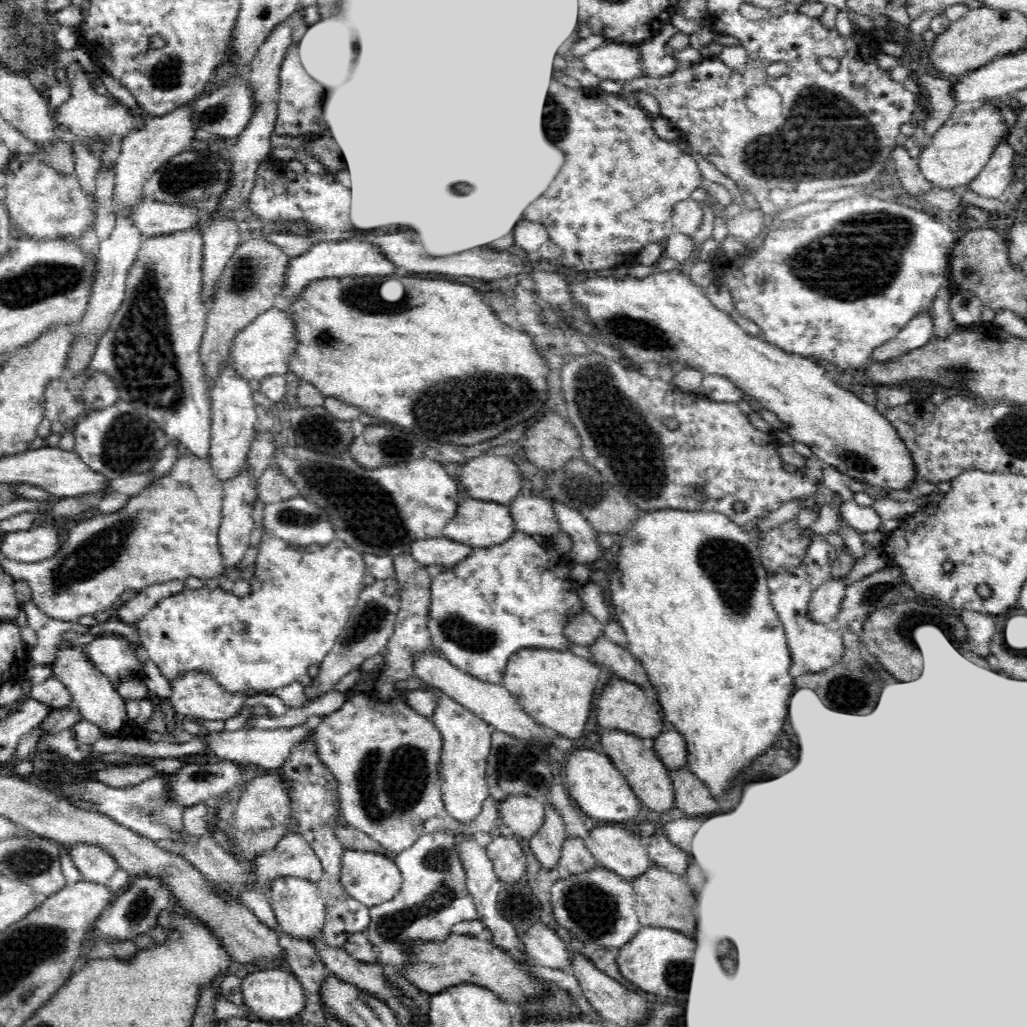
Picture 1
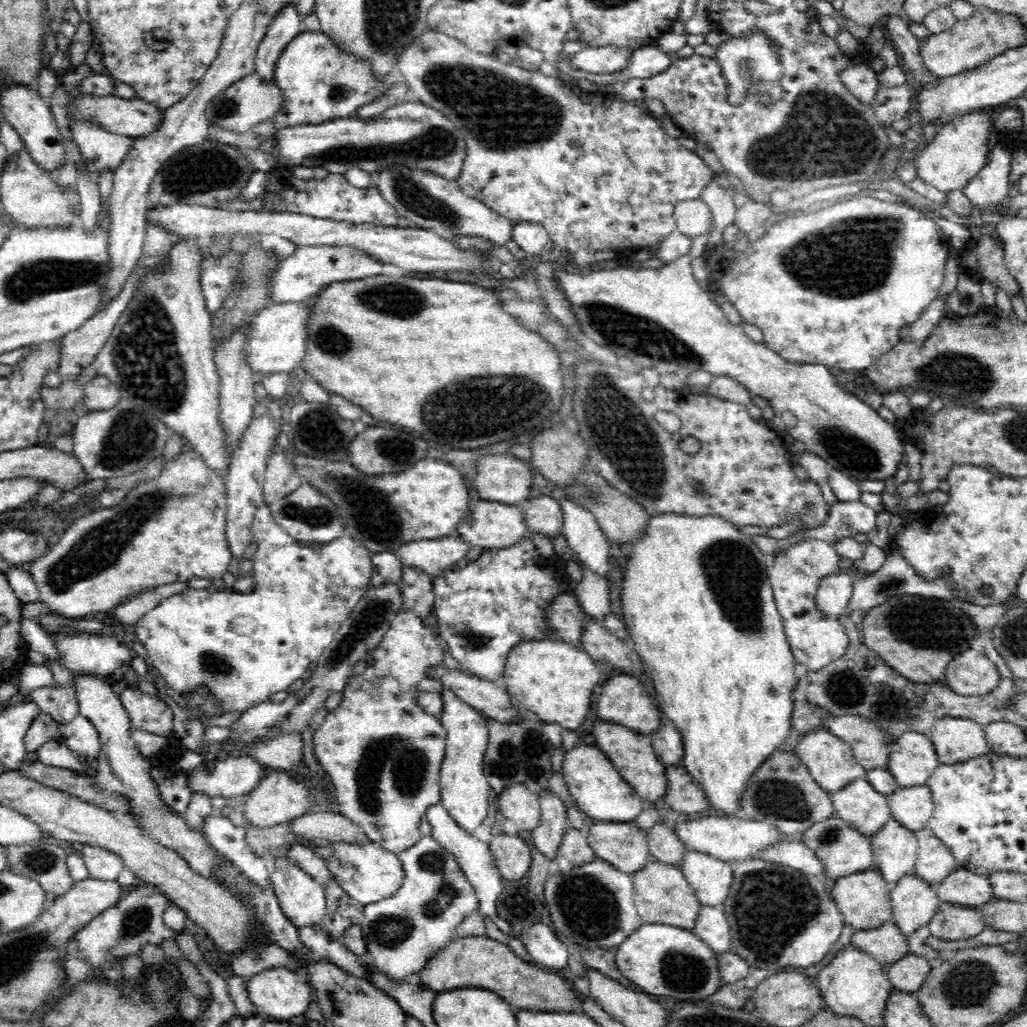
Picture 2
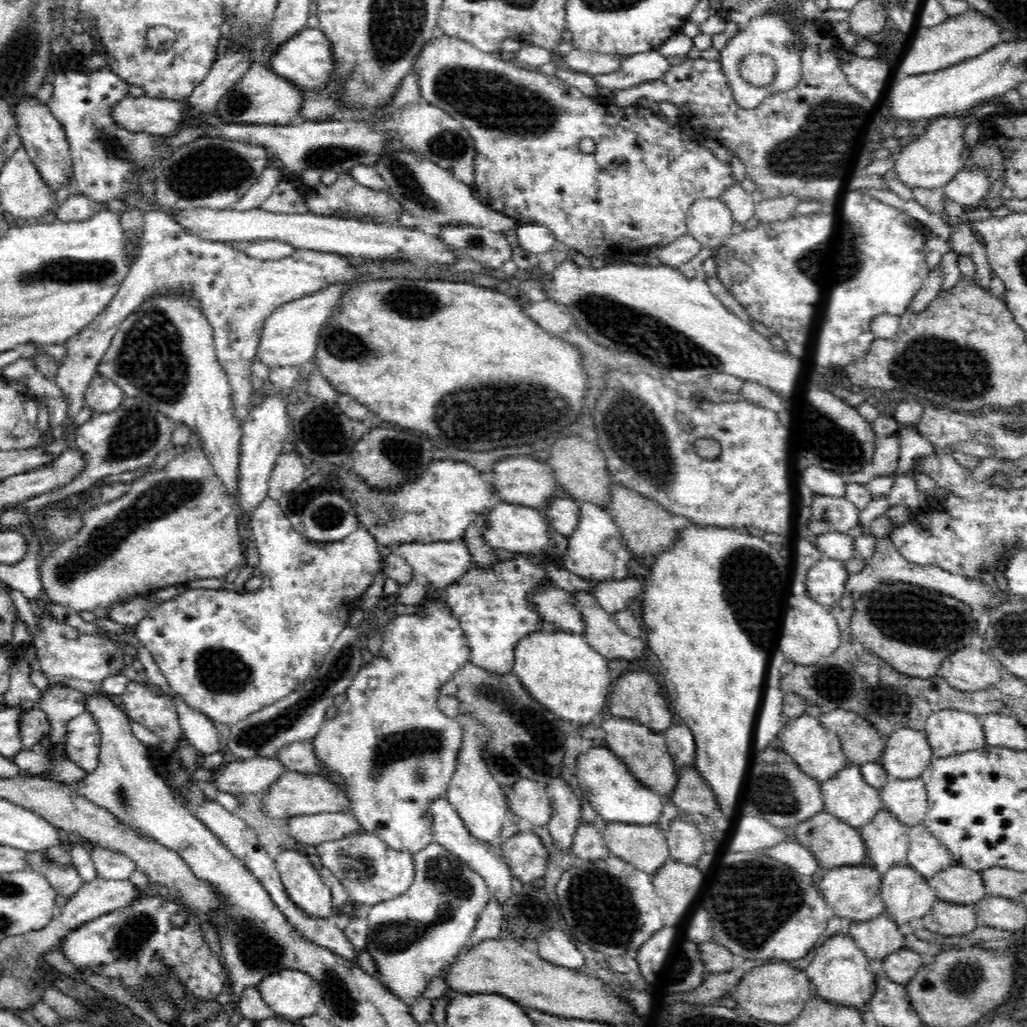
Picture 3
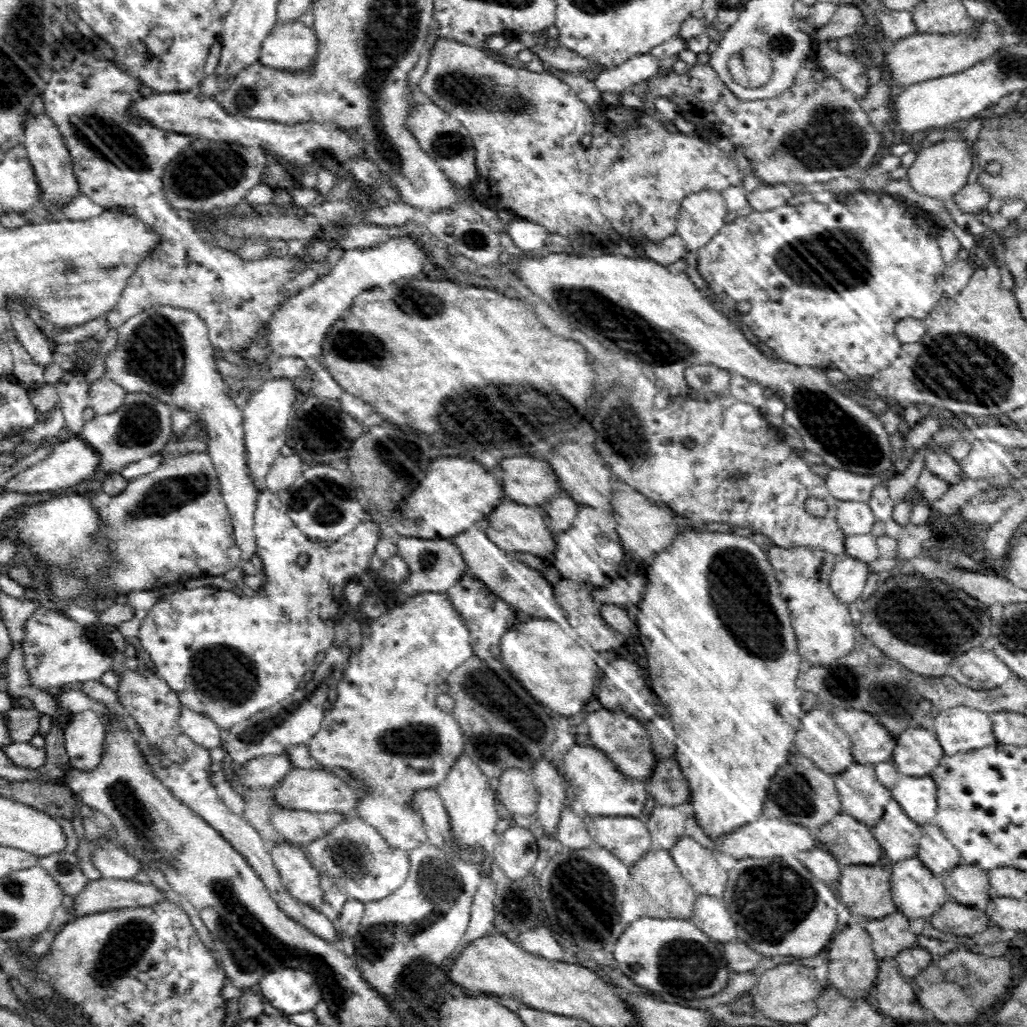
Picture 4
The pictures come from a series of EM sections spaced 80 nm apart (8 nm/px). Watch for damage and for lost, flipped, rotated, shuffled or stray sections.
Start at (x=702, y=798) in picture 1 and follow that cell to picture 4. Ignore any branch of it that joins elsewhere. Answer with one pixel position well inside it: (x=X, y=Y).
(x=667, y=784)

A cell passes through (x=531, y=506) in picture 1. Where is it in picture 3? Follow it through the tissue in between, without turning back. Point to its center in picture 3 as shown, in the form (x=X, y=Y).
(x=562, y=514)

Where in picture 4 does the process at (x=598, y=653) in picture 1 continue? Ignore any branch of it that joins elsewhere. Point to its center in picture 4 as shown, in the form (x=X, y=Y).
(x=584, y=616)

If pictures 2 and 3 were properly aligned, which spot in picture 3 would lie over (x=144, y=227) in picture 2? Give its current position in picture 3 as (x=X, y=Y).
(x=146, y=227)

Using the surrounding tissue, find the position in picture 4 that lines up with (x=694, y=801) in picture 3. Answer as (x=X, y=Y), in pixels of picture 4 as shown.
(x=676, y=797)

